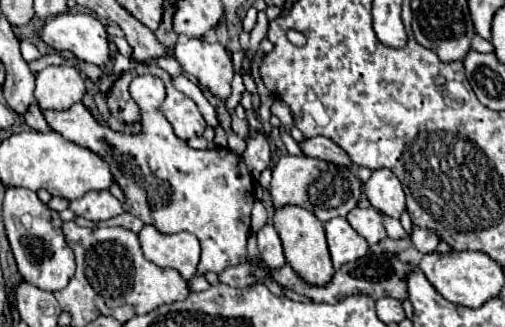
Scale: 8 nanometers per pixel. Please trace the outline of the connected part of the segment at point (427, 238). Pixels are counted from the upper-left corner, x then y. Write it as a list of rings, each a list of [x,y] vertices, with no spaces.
[[[412,227],[412,233],[410,233],[410,239],[414,243],[414,247],[422,253],[422,255],[428,255],[436,249],[438,245],[438,235],[434,231],[428,231],[428,229],[422,229],[422,227]]]

